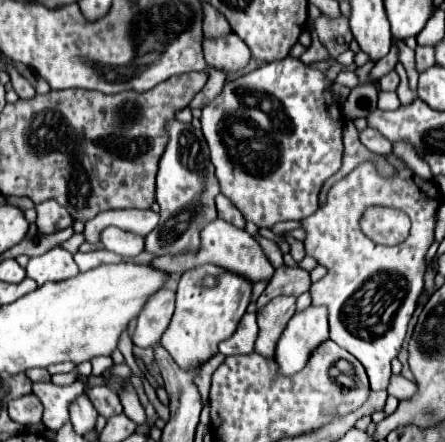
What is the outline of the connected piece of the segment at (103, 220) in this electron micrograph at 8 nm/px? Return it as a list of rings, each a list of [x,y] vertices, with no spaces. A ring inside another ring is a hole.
[[[119,209],[119,211],[105,211],[95,219],[87,221],[83,233],[89,243],[97,243],[99,231],[103,231],[109,225],[115,225],[129,233],[147,237],[147,233],[157,227],[157,223],[159,223],[159,213],[151,209]]]

